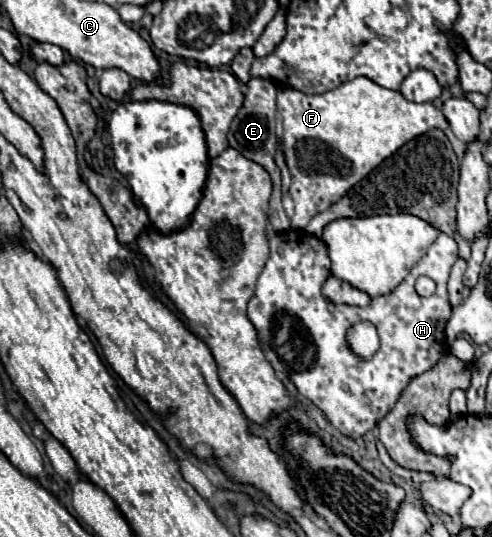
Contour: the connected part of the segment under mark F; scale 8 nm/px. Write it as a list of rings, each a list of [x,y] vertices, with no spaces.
[[[356,77],[316,97],[280,89],[278,111],[284,121],[282,143],[296,203],[292,229],[304,229],[316,213],[340,201],[350,187],[410,139],[430,129],[450,129],[444,113],[432,103],[410,103],[398,91],[384,89],[366,77]]]

